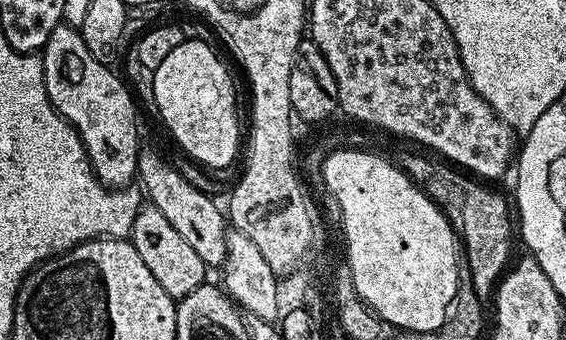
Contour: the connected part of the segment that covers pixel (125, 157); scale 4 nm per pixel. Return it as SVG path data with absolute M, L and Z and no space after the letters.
M66 24L54 28L40 56L50 106L80 135L86 157L99 181L107 187L129 186L138 172L140 152L139 106L131 86L121 76L118 78L111 66L100 63L88 51L81 32Z

